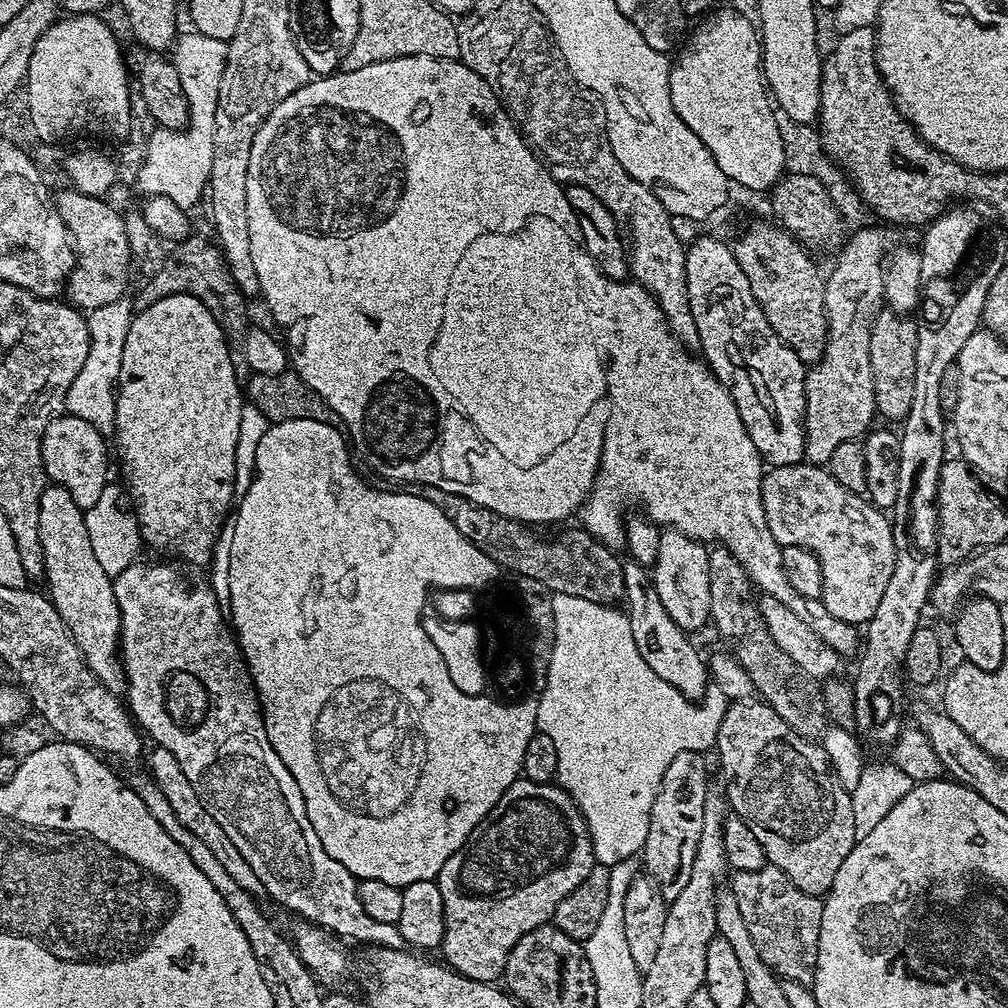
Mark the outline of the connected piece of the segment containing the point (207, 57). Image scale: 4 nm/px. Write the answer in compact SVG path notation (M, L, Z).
M188 30L185 36L183 33L177 39L170 59L176 65L184 97L188 99L186 130L157 127L148 136L153 135L144 148L144 160L134 184L145 192L145 197L165 196L180 208L191 210L199 202L200 195L205 195L210 179L210 166L214 158L214 118L224 67L228 62L228 41Z

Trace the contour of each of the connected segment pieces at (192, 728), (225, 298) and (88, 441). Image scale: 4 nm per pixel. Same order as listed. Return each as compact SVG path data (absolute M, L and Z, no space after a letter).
M143 562L126 566L126 570L122 570L114 577L112 585L114 586L114 598L118 602L120 611L119 655L122 657L126 693L128 692L126 707L134 717L135 723L145 733L148 731L156 739L155 743L159 747L170 750L170 754L174 754L174 758L178 758L182 771L186 773L186 778L190 778L194 790L198 790L198 798L202 798L202 802L208 807L210 814L214 814L214 818L218 818L218 823L222 825L222 830L226 830L226 834L230 834L234 846L238 846L238 850L242 850L242 858L246 858L246 862L250 862L254 874L258 874L265 893L269 897L272 895L282 907L296 912L292 914L309 920L311 924L316 924L319 928L327 928L329 932L345 941L357 940L360 944L376 944L375 946L380 948L403 949L405 943L399 927L386 922L378 922L376 919L370 918L370 914L366 914L366 910L362 910L362 902L358 898L356 889L358 883L356 877L350 874L350 870L346 870L346 866L334 862L334 858L330 858L330 854L326 854L318 834L314 834L314 826L306 814L302 790L298 790L298 782L294 782L290 770L286 770L282 758L278 758L274 746L270 746L270 738L266 734L264 713L260 706L256 684L252 681L251 674L248 673L248 664L240 652L240 642L236 639L233 629L226 619L225 609L216 600L216 595L213 594L211 587L204 582L191 584L172 564L143 564Z
M196 232L175 243L174 250L166 262L143 284L136 296L133 295L133 311L137 313L146 310L159 299L168 298L172 293L190 294L191 297L198 298L214 315L215 321L222 326L235 378L244 384L253 375L249 360L246 358L246 334L252 327L246 312L248 300L234 282L232 272L225 264L219 247L213 244L211 237L208 238L206 233Z
M61 414L55 416L46 426L42 438L42 458L44 475L51 483L70 490L70 498L78 507L85 510L92 508L102 490L109 487L108 448L104 445L106 436L100 433L85 418Z

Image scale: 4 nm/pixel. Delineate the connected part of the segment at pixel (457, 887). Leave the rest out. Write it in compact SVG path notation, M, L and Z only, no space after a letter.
M517 782L508 788L508 796L511 798L503 801L502 807L490 822L483 825L482 831L467 845L463 855L451 856L438 877L444 903L443 959L453 971L483 984L503 977L512 947L535 928L545 927L555 917L556 907L562 898L578 887L596 864L588 823L563 788L552 782Z

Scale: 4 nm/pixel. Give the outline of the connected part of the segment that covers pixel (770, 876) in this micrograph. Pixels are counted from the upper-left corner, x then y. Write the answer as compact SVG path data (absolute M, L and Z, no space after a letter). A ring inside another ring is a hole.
M769 864L764 865L762 870L758 871L735 871L731 880L730 890L735 894L738 910L741 911L742 918L745 919L750 938L753 939L754 946L757 947L762 960L781 979L791 983L804 984L804 968L800 968L800 964L796 964L796 960L817 962L817 952L812 952L812 948L808 948L808 944L812 944L812 936L818 936L820 933L816 926L821 926L821 922L816 922L816 920L821 920L823 901L819 897L798 890L777 867Z

